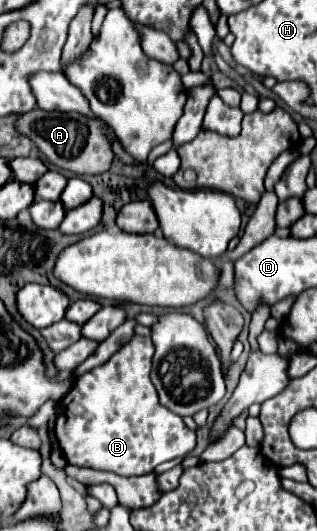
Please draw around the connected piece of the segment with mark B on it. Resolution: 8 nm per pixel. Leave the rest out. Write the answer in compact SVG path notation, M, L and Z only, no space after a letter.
M135 336L129 340L117 354L113 354L103 366L97 366L81 374L73 388L57 402L57 424L55 436L57 442L69 460L69 464L79 468L109 470L119 476L143 476L151 474L159 464L183 458L195 448L195 432L183 424L183 418L159 404L157 390L151 382L151 360L155 348L151 338Z

